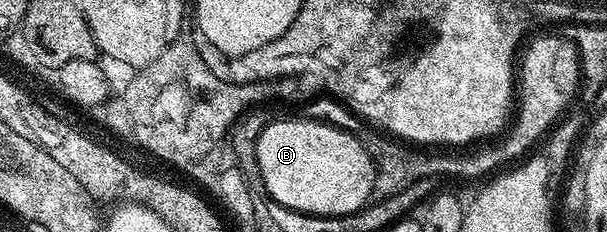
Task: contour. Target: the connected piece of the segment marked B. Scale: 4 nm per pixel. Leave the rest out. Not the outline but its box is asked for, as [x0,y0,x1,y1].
[256,119,376,216]

